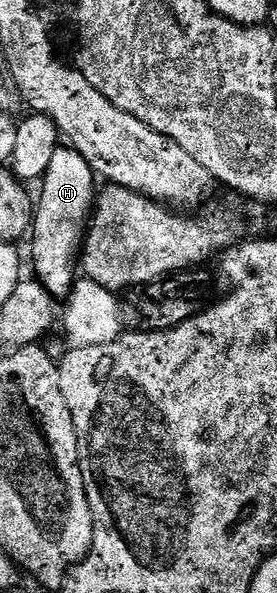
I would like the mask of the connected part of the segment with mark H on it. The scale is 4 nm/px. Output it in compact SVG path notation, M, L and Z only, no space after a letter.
M60 147L55 150L46 173L41 178L43 194L38 194L35 206L35 223L31 253L35 256L35 273L45 288L56 299L70 298L77 280L77 258L81 253L81 242L88 232L89 222L97 198L97 174L74 147Z

